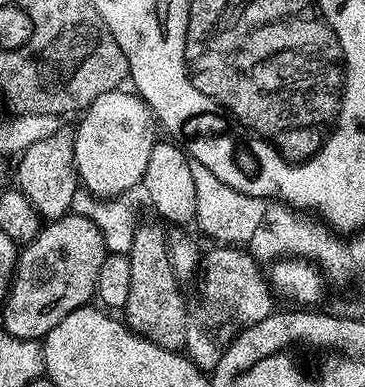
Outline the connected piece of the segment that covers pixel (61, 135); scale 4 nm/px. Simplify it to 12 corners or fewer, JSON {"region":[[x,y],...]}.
{"region":[[73,129],[22,151],[17,189],[43,219],[80,187]]}

